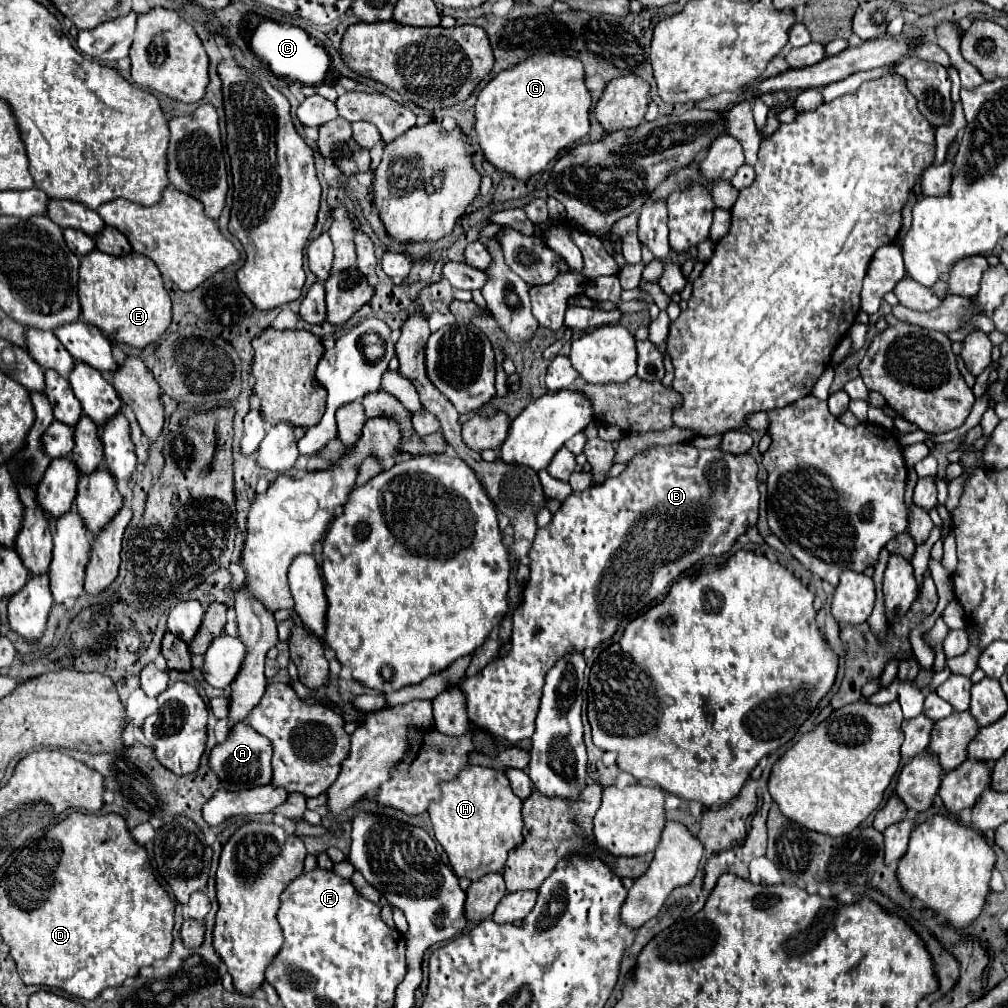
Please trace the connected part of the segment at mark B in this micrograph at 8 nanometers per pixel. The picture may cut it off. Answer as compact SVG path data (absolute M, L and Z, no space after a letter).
M677 443L677 445L667 445L667 447L651 447L651 449L643 451L643 453L637 453L629 461L627 469L619 477L611 477L603 485L591 485L585 491L573 491L561 503L561 507L553 515L551 523L537 529L537 535L535 535L533 545L529 549L531 575L529 575L529 581L525 583L525 589L523 589L523 601L519 605L519 609L513 613L513 625L515 625L515 635L511 635L511 641L515 637L513 649L509 651L507 657L487 663L477 675L467 677L461 683L461 687L463 687L465 695L467 695L469 719L477 727L481 727L481 729L485 729L485 731L489 731L493 735L505 737L505 739L509 739L513 743L519 743L521 739L531 737L533 731L535 731L535 717L537 717L537 711L539 711L543 681L545 681L547 671L557 663L557 659L561 659L563 655L569 655L569 653L583 653L583 651L589 653L599 643L609 641L623 621L631 621L637 615L641 615L651 605L651 601L657 599L659 595L663 595L667 591L669 583L673 583L673 579L677 579L683 571L691 569L695 563L699 563L707 555L719 557L719 555L727 553L731 549L731 545L737 541L737 537L743 535L749 527L753 527L757 523L757 517L759 517L759 489L757 489L755 475L757 475L757 463L755 463L755 459L751 455L731 455L731 453L725 453L721 449L713 449L713 451L711 449L695 449L691 445Z

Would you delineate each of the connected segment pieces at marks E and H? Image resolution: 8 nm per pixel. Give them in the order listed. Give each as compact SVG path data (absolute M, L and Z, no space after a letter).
M93 249L81 257L79 269L79 301L81 319L99 327L105 337L127 343L131 347L147 347L155 343L171 323L171 299L163 287L157 265L139 253L123 257L105 255Z
M471 765L471 767L463 769L455 781L441 783L441 793L443 793L441 801L429 805L429 817L433 821L435 839L445 849L455 875L467 877L469 881L477 881L487 873L503 871L509 851L513 851L513 847L517 847L523 841L523 833L521 833L521 829L523 829L523 819L521 819L523 801L517 795L513 795L507 775L503 771Z

